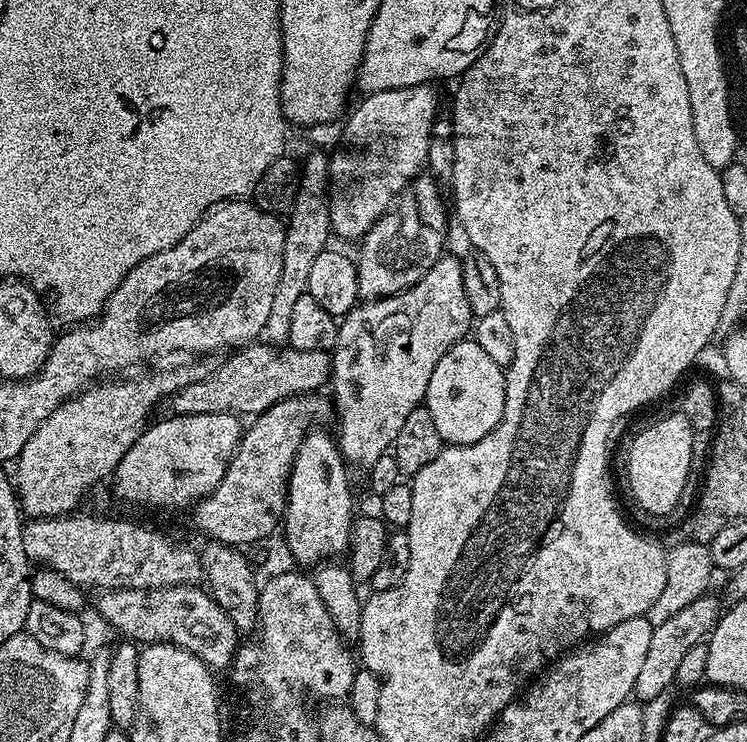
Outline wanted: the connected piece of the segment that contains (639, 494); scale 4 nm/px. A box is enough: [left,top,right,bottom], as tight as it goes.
[628,410,693,518]

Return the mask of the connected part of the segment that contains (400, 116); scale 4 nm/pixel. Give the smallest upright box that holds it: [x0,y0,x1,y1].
[328,84,438,233]

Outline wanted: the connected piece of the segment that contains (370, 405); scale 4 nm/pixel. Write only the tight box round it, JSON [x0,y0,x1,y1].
[331,254,474,470]

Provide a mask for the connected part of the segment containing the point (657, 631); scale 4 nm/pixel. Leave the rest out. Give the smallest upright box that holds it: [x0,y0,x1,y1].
[634,594,722,701]

